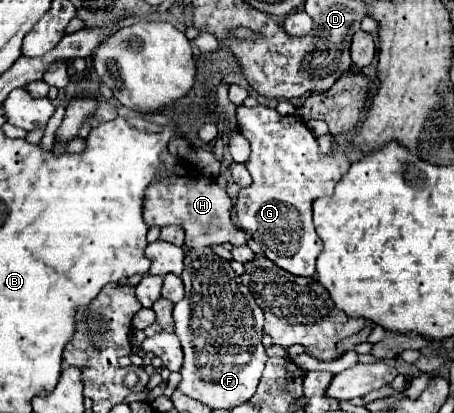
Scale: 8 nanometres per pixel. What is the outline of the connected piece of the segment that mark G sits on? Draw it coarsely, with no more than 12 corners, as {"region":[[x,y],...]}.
{"region":[[238,107],[252,185],[236,225],[288,273],[314,277],[312,201],[346,149],[272,107]]}

